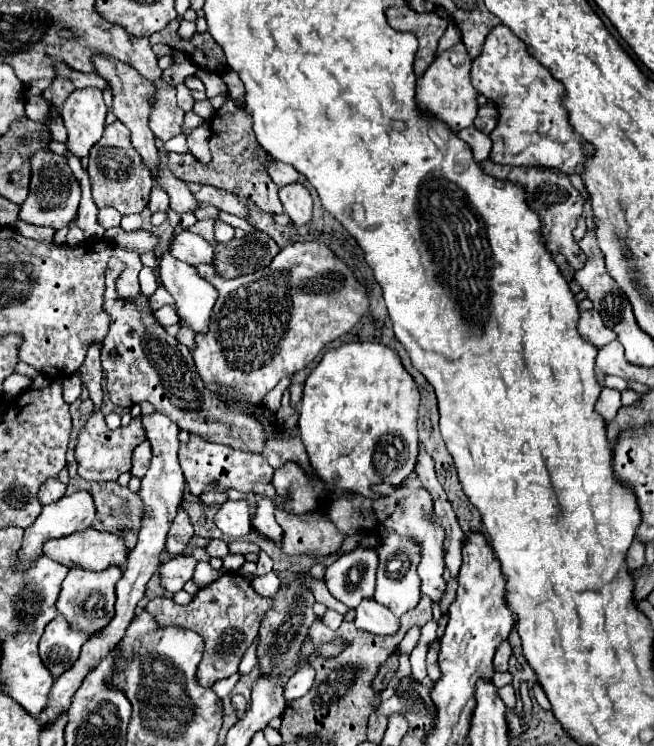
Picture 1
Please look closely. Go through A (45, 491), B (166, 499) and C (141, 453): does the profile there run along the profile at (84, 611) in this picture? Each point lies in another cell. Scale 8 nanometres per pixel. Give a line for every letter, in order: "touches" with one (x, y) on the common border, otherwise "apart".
A: apart
B: touches (114, 604)
C: apart

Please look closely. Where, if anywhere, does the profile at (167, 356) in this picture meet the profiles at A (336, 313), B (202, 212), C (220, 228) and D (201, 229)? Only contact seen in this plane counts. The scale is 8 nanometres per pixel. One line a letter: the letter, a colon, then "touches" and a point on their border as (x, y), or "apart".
A: touches (201, 377)
B: apart
C: apart
D: apart

